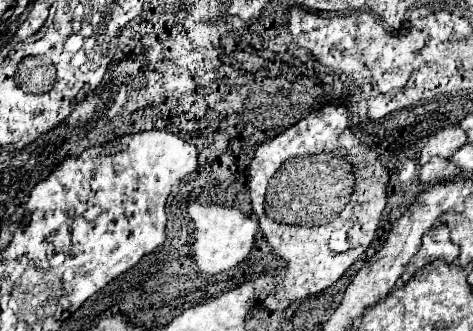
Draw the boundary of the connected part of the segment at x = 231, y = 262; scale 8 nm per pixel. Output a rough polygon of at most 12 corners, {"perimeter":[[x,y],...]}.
{"perimeter":[[204,204],[194,240],[202,274],[240,264],[258,220]]}

